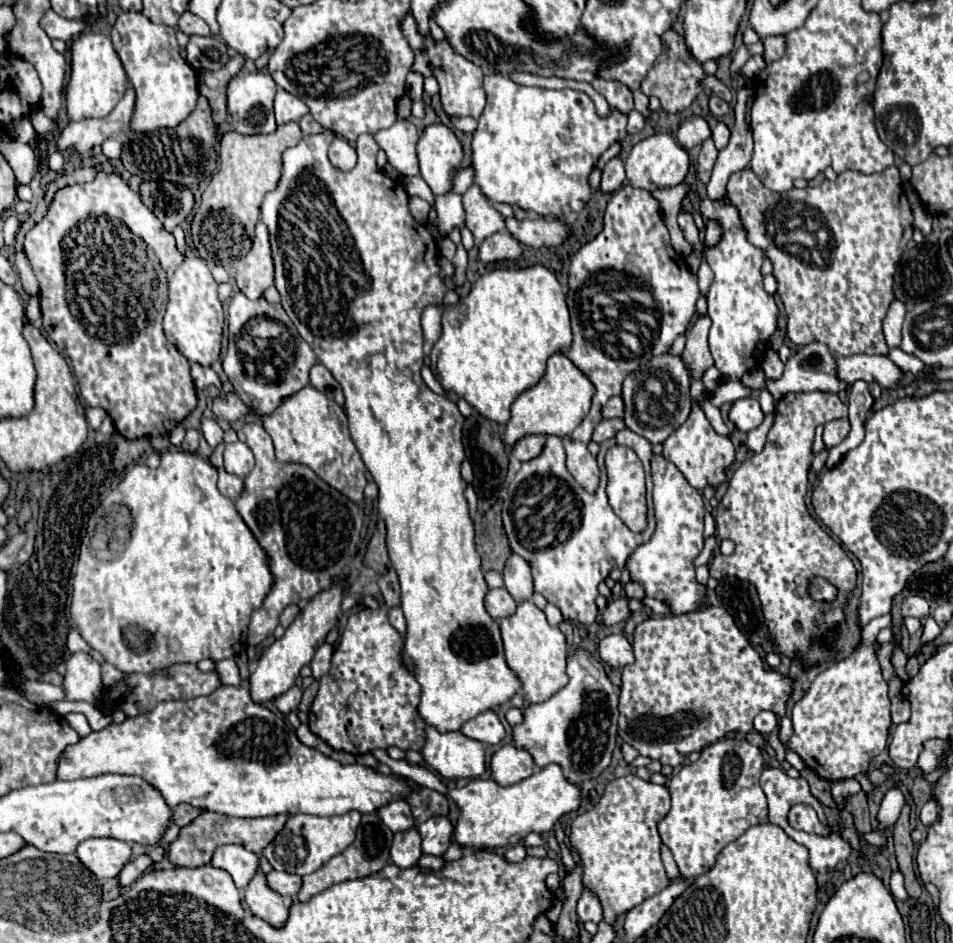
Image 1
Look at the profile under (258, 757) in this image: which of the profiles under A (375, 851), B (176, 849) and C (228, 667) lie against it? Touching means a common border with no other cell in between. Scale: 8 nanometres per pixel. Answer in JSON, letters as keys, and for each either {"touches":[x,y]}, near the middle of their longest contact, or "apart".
{"A":{"touches":[368,813]},"B":{"touches":[246,817]},"C":{"touches":[232,685]}}

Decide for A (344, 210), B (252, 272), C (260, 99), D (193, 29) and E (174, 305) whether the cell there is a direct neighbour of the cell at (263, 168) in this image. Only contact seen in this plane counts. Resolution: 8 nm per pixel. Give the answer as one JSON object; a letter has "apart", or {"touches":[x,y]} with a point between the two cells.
{"A":{"touches":[280,176]},"B":{"touches":[251,244]},"C":{"touches":[253,134]},"D":"apart","E":{"touches":[202,258]}}

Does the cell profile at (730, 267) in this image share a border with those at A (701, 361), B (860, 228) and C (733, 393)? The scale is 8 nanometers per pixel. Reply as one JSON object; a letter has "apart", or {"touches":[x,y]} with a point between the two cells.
{"A":{"touches":[707,338]},"B":{"touches":[745,229]},"C":{"touches":[731,380]}}

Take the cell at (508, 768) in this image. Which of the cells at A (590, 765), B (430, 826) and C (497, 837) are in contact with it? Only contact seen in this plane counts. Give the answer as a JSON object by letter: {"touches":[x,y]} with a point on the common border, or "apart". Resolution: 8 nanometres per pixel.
{"A":{"touches":[527,751]},"B":"apart","C":{"touches":[515,782]}}

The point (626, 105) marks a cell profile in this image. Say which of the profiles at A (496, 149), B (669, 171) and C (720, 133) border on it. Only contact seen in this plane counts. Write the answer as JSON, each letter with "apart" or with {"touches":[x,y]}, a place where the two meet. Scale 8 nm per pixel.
{"A":{"touches":[620,111]},"B":"apart","C":"apart"}

